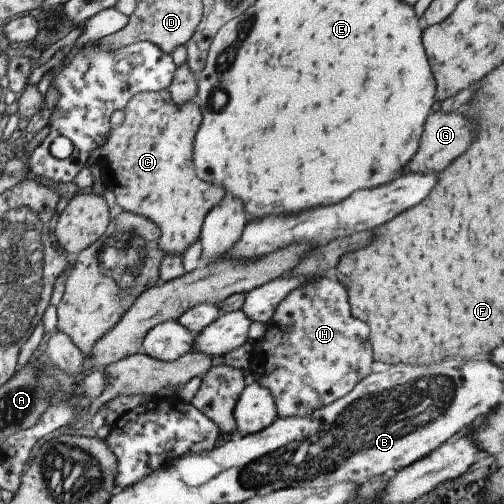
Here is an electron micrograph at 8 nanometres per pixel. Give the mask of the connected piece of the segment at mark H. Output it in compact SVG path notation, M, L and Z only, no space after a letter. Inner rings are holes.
M326 274L322 277L308 277L299 287L289 292L285 299L276 307L272 318L266 322L265 336L262 341L258 342L254 350L250 369L256 376L256 382L267 388L274 397L277 415L280 417L303 417L309 415L312 411L332 404L336 399L348 394L363 378L366 378L372 370L373 346L369 341L369 326L360 319L352 316L351 306L346 287L338 282L333 274Z

